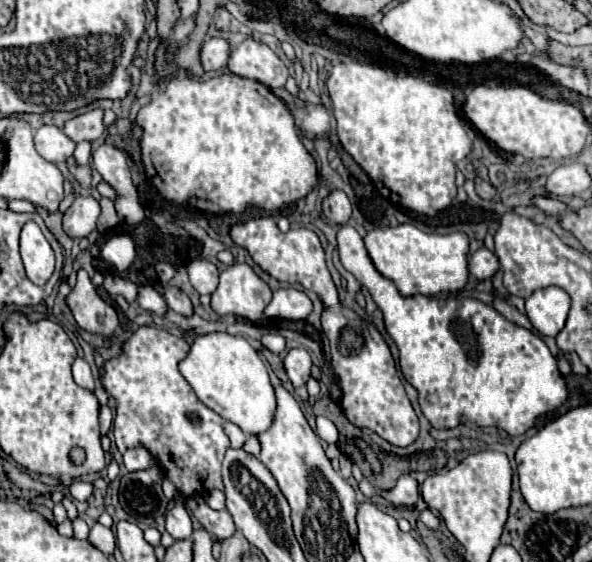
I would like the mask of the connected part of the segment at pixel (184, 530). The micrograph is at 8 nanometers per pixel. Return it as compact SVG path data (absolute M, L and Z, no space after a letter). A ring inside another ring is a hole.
M175 502L175 506L167 512L167 532L175 538L175 540L183 540L183 538L191 538L191 516L185 508L183 502Z

